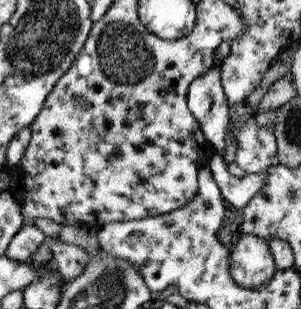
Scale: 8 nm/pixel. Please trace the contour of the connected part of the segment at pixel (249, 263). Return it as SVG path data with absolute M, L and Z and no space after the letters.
M243 233L234 238L228 256L228 273L235 285L258 289L271 280L275 270L267 239Z

